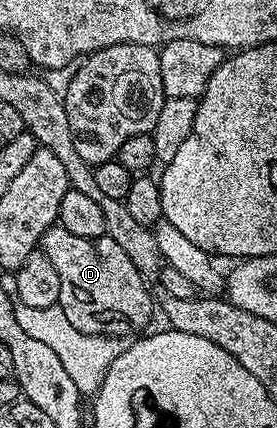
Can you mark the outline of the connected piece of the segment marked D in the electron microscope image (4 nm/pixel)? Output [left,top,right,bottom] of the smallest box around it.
[44,224,154,339]

